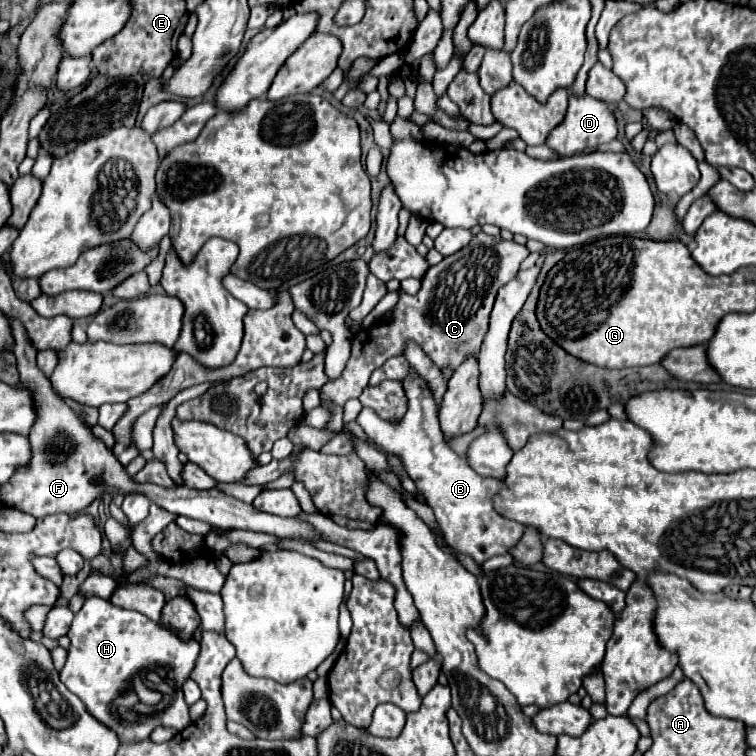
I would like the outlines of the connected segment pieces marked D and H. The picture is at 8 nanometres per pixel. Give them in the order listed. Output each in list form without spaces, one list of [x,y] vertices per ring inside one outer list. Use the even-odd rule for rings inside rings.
[[[572,95],[564,121],[550,131],[550,137],[546,139],[546,145],[552,151],[556,151],[558,157],[570,157],[570,155],[584,153],[586,149],[596,147],[600,143],[612,141],[616,137],[616,133],[618,133],[618,129],[616,129],[616,117],[608,109],[606,103],[596,101],[596,99],[588,97],[588,95],[584,95],[584,97],[574,97]]]
[[[88,597],[72,621],[68,639],[70,639],[68,659],[60,671],[60,681],[74,695],[78,695],[78,699],[86,705],[86,711],[92,717],[96,717],[102,725],[108,725],[120,737],[122,745],[132,745],[134,741],[150,739],[150,733],[158,725],[178,727],[178,729],[190,725],[192,719],[188,715],[188,705],[184,703],[182,685],[190,677],[200,653],[200,643],[194,637],[190,641],[182,641],[176,633],[170,633],[170,629],[146,619],[138,611],[118,609],[116,605],[110,605],[110,601],[102,597]],[[154,665],[172,669],[172,681],[174,681],[172,701],[164,709],[158,709],[158,713],[140,717],[138,721],[126,719],[118,713],[112,715],[110,703],[128,687],[130,679],[140,669]]]

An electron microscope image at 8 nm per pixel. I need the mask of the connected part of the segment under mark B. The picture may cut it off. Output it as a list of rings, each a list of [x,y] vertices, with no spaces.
[[[412,369],[410,375],[404,379],[404,389],[408,397],[408,413],[398,425],[380,419],[372,409],[366,407],[362,407],[362,411],[358,413],[356,423],[380,449],[402,457],[408,475],[414,479],[416,487],[424,493],[444,533],[444,539],[452,549],[470,555],[478,565],[482,565],[494,555],[510,553],[510,549],[522,539],[526,525],[518,525],[516,521],[506,521],[506,517],[494,513],[494,493],[502,489],[502,481],[474,473],[468,461],[458,457],[442,441],[442,431],[438,425],[438,415],[432,395],[424,385],[424,381],[420,381]]]

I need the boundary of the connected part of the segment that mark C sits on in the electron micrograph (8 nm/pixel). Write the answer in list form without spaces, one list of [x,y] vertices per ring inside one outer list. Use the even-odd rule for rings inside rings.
[[[478,233],[472,241],[458,253],[442,259],[438,265],[426,271],[422,277],[422,287],[416,295],[408,295],[398,289],[398,303],[392,307],[392,319],[374,323],[352,335],[352,355],[342,371],[340,379],[326,383],[322,399],[344,405],[348,399],[360,397],[362,389],[368,385],[370,373],[378,369],[390,357],[404,355],[406,341],[414,341],[422,351],[438,365],[438,369],[456,369],[468,355],[480,351],[482,337],[488,329],[488,317],[502,285],[512,281],[520,271],[520,263],[528,257],[528,249],[514,241],[502,241],[500,237],[490,237]]]

